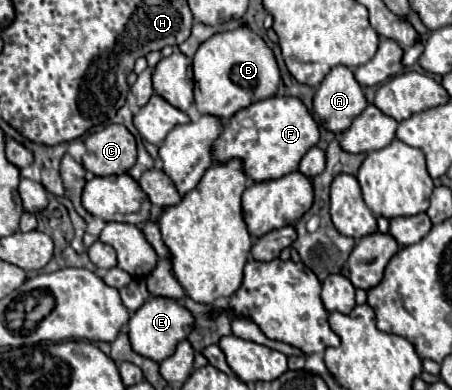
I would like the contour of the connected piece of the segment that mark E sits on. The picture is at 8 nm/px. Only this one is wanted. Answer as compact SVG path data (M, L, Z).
M152 296L144 302L144 306L140 310L136 310L136 314L132 316L132 320L128 322L128 336L130 336L130 344L132 348L156 362L162 362L166 358L170 358L170 354L174 354L178 342L186 340L188 334L194 330L194 316L188 308L184 308L178 300L172 298L164 298L164 296Z

